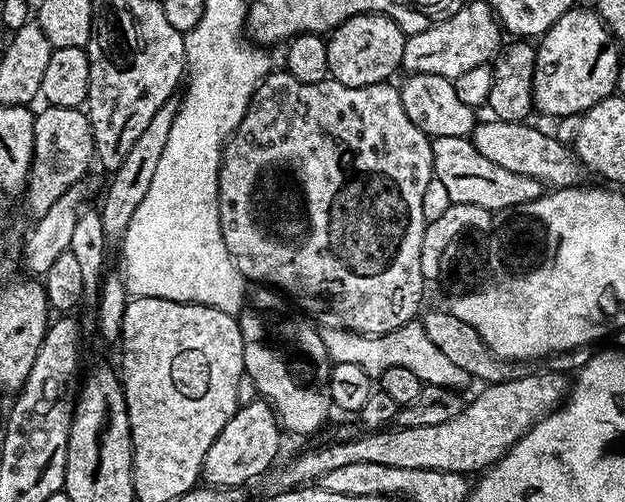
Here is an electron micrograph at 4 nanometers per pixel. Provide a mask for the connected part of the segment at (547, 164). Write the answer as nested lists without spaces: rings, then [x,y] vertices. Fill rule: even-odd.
[[[486,117],[483,123],[482,120],[475,122],[472,142],[476,145],[476,149],[480,149],[480,153],[484,153],[484,157],[488,157],[488,161],[492,161],[495,165],[501,165],[504,169],[512,169],[512,173],[520,173],[524,177],[536,177],[544,185],[549,185],[554,189],[581,184],[584,168],[578,156],[567,144],[565,147],[560,140],[545,135],[540,128],[533,127],[532,124],[533,122],[530,121],[513,123],[512,121],[500,121],[493,117]]]

